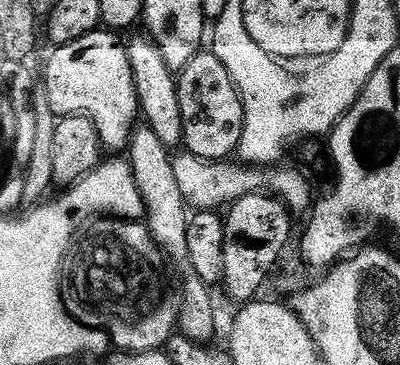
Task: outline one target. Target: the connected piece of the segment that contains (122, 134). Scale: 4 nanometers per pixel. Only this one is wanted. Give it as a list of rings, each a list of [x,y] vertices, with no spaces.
[[[98,29],[83,37],[75,37],[75,41],[58,43],[52,48],[49,60],[45,63],[43,78],[47,85],[47,96],[50,107],[57,117],[62,115],[86,115],[95,121],[95,129],[101,138],[102,148],[113,150],[113,153],[126,146],[139,119],[135,81],[131,73],[131,61],[127,61],[125,43],[117,40],[112,30]]]

